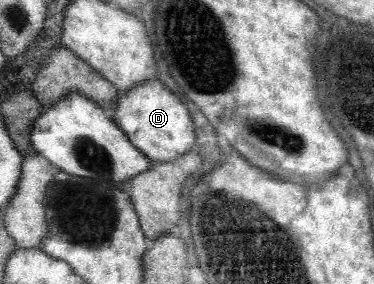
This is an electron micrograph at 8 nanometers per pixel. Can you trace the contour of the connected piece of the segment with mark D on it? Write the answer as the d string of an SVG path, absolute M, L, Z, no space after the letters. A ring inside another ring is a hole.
M145 80L122 96L118 102L116 110L111 113L112 118L127 132L130 142L151 161L170 162L194 150L192 146L195 146L196 129L192 124L192 118L184 104L162 84L154 80Z

